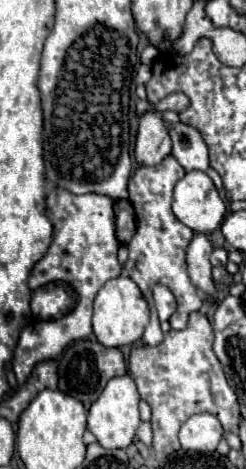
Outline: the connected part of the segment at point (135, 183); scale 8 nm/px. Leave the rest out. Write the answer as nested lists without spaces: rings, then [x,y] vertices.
[[[169,154],[161,164],[137,168],[137,172],[129,180],[129,200],[135,208],[137,232],[135,232],[133,240],[127,244],[129,260],[125,264],[125,274],[141,288],[141,292],[151,308],[151,322],[147,324],[145,334],[143,334],[143,342],[147,346],[155,346],[163,340],[163,332],[161,332],[157,310],[153,306],[153,296],[151,296],[151,288],[157,282],[163,282],[177,300],[177,310],[169,318],[169,324],[173,330],[185,328],[189,312],[199,310],[203,304],[201,294],[197,292],[197,288],[191,284],[191,280],[187,276],[187,264],[185,264],[185,248],[189,246],[189,240],[193,240],[195,234],[191,228],[183,226],[171,212],[173,188],[183,176],[185,176],[185,170],[181,168],[181,164],[177,164],[175,156]]]

